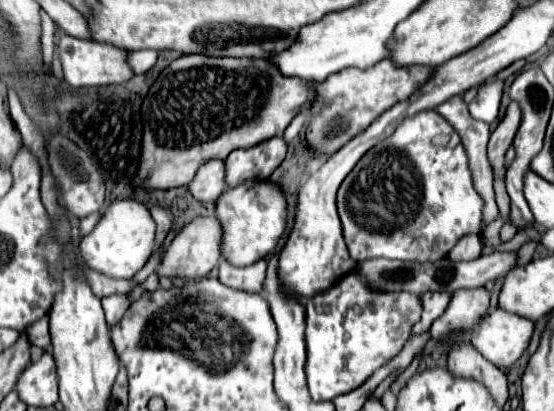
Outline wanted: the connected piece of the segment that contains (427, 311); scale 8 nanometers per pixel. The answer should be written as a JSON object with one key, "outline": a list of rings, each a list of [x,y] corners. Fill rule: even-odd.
{"outline":[[[425,292],[421,296],[421,300],[423,300],[423,316],[413,326],[413,334],[427,332],[431,328],[433,320],[437,320],[445,312],[445,308],[451,300],[451,292]]]}

